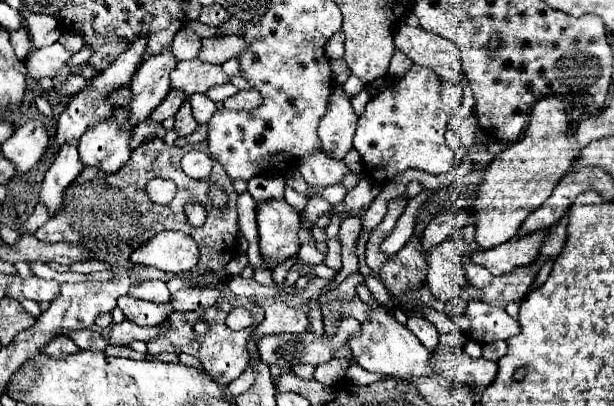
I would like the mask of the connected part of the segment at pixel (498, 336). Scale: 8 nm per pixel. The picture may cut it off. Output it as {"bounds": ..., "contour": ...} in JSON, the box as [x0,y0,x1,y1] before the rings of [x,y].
{"bounds":[452,302,520,344],"contour":[[[468,302],[466,310],[452,314],[460,332],[480,344],[494,340],[508,340],[520,332],[518,322],[506,314],[504,308],[494,308],[484,302]]]}

